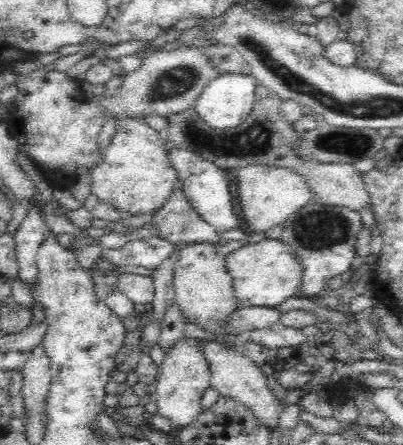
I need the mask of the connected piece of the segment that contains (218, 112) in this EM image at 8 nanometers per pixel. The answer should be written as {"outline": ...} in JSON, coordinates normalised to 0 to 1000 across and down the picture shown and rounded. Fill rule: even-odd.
{"outline":[[[578,162],[538,171],[519,184],[509,204],[489,220],[481,243],[494,263],[521,288],[583,288],[610,270],[625,252],[635,225],[638,180],[620,166]]]}

